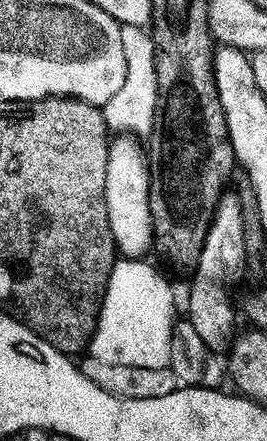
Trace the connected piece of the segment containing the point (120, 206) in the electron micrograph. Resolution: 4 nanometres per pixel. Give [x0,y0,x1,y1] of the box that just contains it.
[106,139,152,259]

